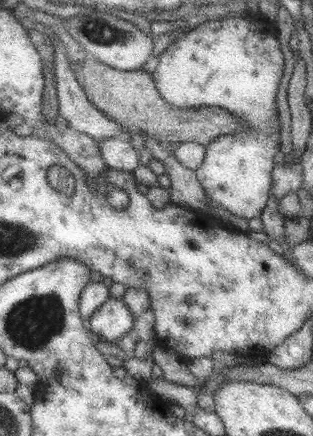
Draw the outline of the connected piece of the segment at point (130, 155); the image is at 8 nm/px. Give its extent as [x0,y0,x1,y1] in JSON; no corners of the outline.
[100,137,143,172]

